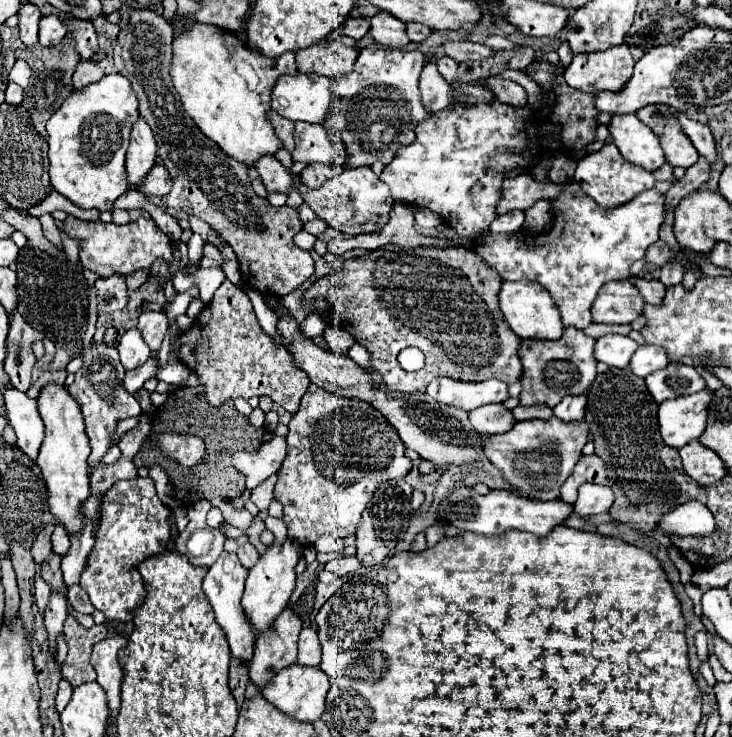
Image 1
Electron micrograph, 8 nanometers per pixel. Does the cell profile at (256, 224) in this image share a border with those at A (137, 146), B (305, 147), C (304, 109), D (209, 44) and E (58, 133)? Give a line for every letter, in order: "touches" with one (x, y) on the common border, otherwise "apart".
A: touches (153, 135)
B: apart
C: apart
D: touches (192, 118)
E: touches (132, 89)

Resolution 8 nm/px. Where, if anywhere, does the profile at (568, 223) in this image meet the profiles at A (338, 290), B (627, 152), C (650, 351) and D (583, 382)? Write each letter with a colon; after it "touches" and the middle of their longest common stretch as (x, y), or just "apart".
A: touches (488, 265)
B: apart
C: apart
D: touches (574, 327)

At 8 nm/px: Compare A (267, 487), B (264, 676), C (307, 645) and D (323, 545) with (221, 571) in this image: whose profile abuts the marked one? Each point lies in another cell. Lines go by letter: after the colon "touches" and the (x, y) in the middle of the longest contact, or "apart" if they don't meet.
A: apart
B: touches (253, 652)
C: apart
D: apart

